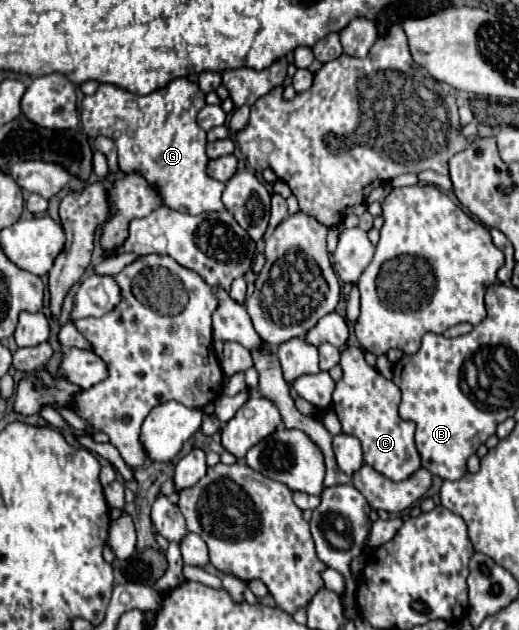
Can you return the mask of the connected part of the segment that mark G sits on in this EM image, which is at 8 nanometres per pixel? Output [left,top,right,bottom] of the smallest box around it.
[81,78,225,214]

